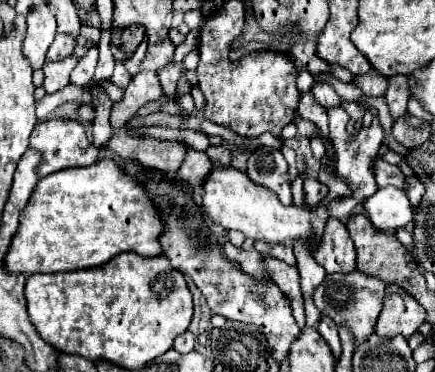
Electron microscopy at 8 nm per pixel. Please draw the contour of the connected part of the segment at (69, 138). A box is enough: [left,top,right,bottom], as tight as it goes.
[29,117,99,177]

